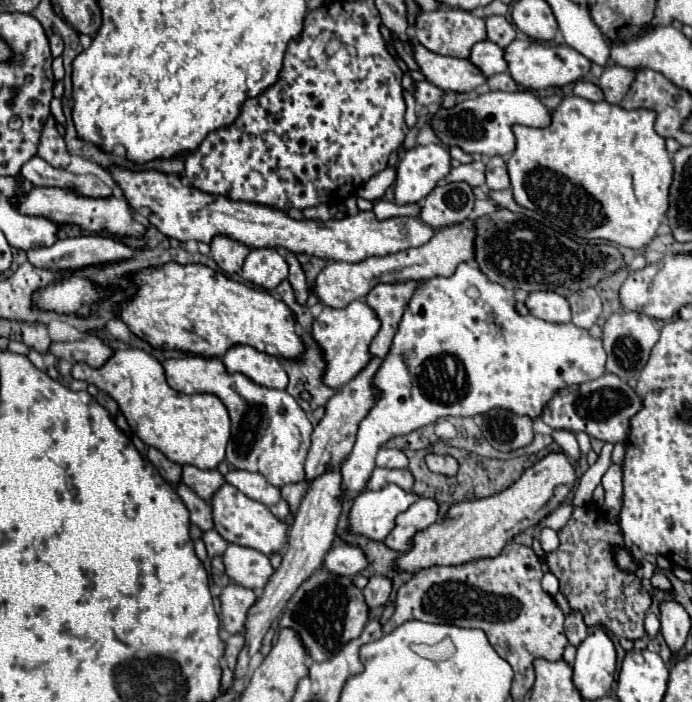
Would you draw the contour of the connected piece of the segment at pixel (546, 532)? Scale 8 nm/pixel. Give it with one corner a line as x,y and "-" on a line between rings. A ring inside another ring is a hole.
543,528
539,542
541,542
541,546
543,546
543,550
545,550
545,552
553,552
553,550
559,546
557,532
555,532
555,530
551,530
551,528

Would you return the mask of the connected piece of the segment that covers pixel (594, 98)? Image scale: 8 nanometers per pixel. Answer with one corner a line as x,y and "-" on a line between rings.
577,82
575,88
573,88
573,94
581,96
581,98
587,98
591,102
601,102
603,100
601,88
595,86
595,84
591,84
591,82

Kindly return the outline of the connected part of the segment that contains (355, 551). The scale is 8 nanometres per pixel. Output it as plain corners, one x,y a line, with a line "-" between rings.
335,546
325,556
325,568
339,576
357,576
369,566
367,556
357,546

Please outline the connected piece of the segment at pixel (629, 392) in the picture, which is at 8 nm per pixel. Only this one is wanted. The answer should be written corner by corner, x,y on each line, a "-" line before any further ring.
603,374
597,380
569,386
563,392
555,392
551,402
543,408
541,420
553,430
569,430
569,432
585,432
591,438
603,442
625,442
629,436
631,418
643,408
643,400
639,394
627,386
627,382
615,374

